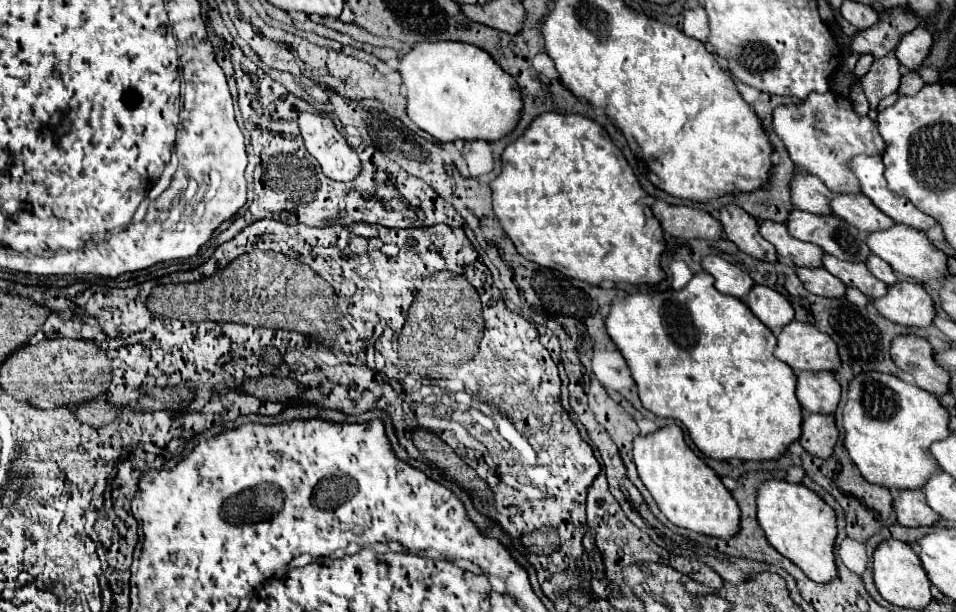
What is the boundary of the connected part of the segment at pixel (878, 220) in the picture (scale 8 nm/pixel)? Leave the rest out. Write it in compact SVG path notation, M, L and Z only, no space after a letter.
M836 194L830 202L836 216L844 218L848 224L856 226L860 232L882 230L892 224L892 220L878 210L864 194Z

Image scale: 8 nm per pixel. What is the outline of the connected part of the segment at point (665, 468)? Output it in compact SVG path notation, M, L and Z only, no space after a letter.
M662 426L652 434L638 436L634 440L634 462L640 480L674 526L716 538L732 538L736 534L740 524L736 500L724 488L718 474L688 448L680 426Z

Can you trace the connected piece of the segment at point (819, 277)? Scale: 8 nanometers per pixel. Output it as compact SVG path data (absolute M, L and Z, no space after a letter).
M796 268L796 276L804 282L804 286L812 294L826 296L826 298L842 298L844 296L846 286L824 268Z

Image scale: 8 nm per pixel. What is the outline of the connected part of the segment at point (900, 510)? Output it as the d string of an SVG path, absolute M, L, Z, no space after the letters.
M898 490L892 498L892 510L902 526L930 526L940 518L926 504L922 490Z

